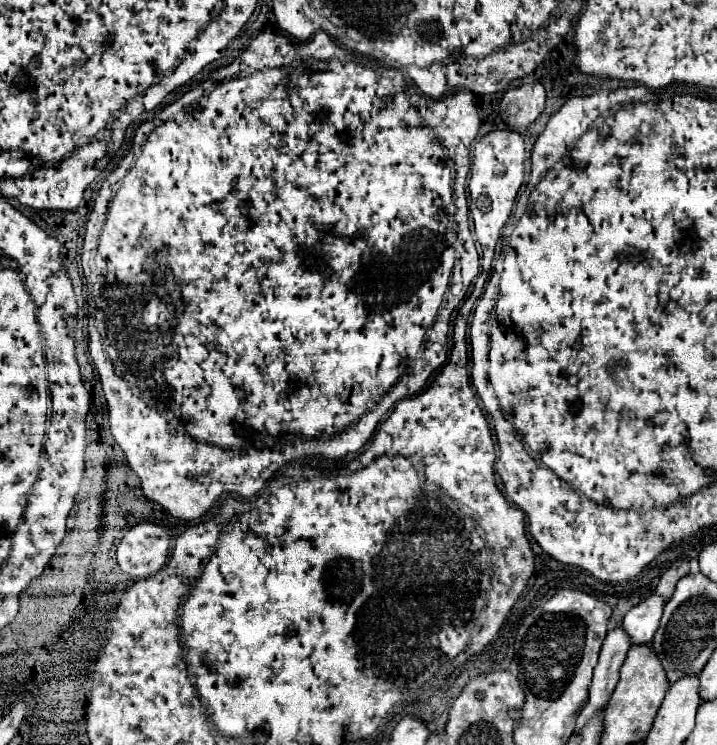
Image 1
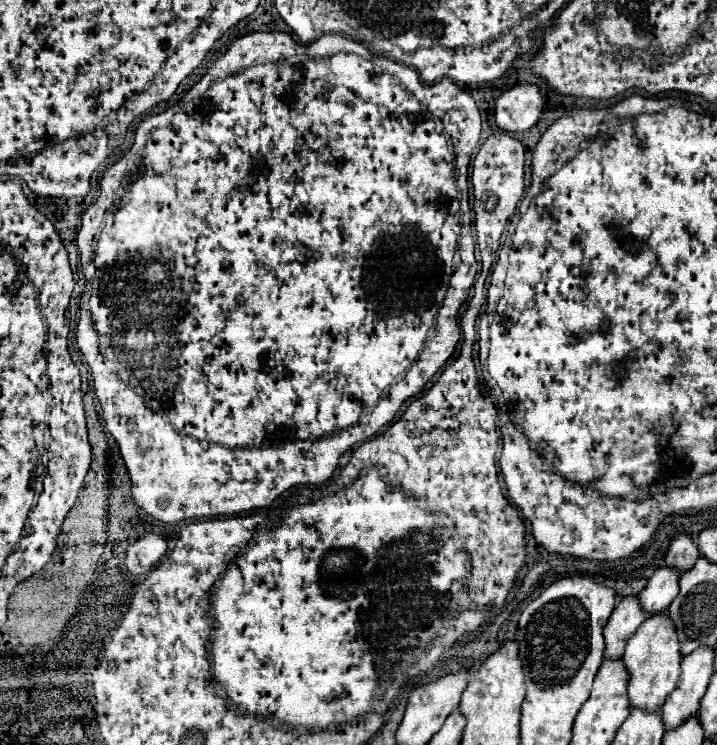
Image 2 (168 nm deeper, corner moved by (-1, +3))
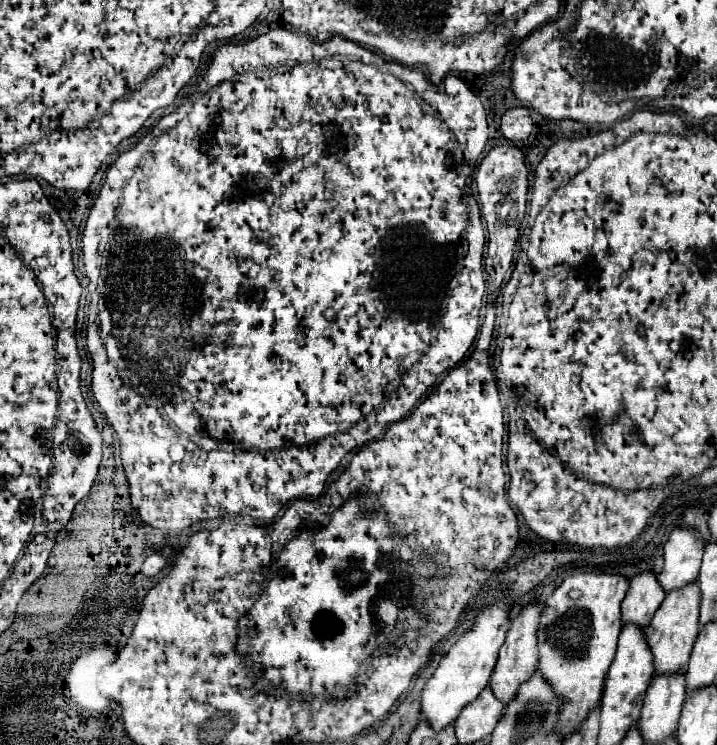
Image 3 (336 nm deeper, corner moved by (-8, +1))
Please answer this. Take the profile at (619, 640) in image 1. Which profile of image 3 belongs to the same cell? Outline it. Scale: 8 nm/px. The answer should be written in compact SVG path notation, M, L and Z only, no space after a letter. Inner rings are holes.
M653 570L635 574L629 582L625 600L621 602L623 622L635 622L647 628L647 624L651 624L655 610L661 606L663 598L665 590L661 588L657 574Z

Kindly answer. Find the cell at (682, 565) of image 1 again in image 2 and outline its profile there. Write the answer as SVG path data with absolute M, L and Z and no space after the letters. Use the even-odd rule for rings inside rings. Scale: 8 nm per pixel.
M676 536L666 552L666 566L674 566L676 572L686 572L698 560L698 548L690 536Z

